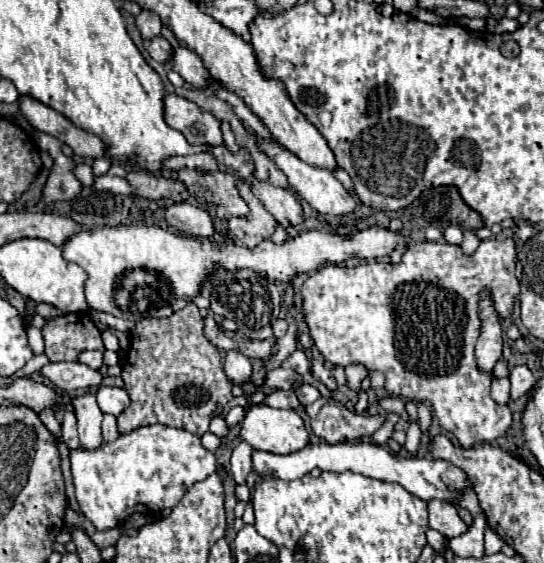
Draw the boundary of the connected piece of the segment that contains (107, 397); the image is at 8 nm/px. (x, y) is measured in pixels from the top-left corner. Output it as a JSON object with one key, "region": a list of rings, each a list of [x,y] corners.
{"region":[[[101,385],[97,391],[97,403],[101,407],[103,413],[111,413],[111,415],[119,415],[123,409],[129,407],[129,395],[125,393],[125,389],[119,387],[105,387]]]}

